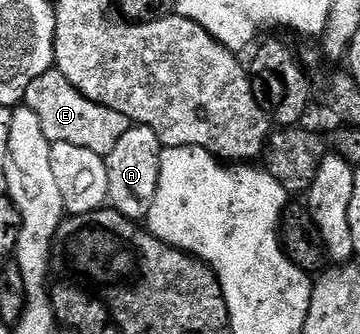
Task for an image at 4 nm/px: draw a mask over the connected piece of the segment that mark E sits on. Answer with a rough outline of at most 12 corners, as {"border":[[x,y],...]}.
{"border":[[57,69],[23,103],[51,144],[104,157],[133,126]]}

